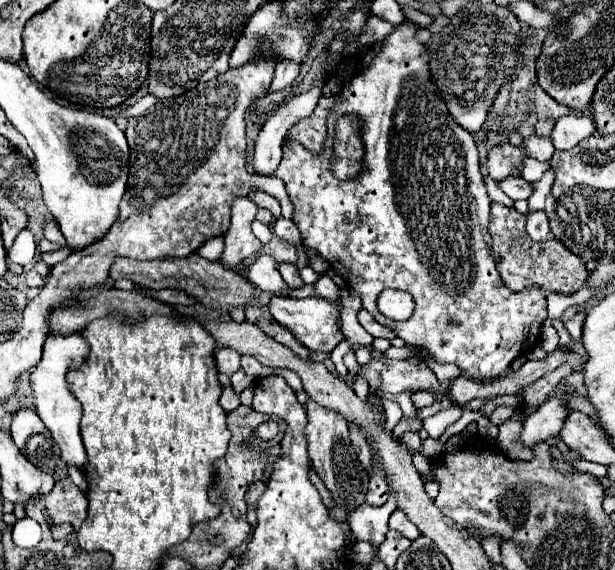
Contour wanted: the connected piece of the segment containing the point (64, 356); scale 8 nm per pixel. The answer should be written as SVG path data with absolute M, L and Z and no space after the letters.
M48 334L44 340L44 352L38 366L30 372L30 386L34 396L34 408L44 422L44 426L52 432L52 438L58 442L62 460L66 464L74 464L76 468L84 468L86 464L86 452L80 436L80 418L82 418L82 406L74 398L74 394L68 388L66 374L70 368L80 368L80 364L88 358L90 346L82 334Z

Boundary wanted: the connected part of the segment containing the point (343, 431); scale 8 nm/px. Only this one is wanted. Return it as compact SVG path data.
M308 400L308 426L306 426L306 440L308 440L308 454L312 468L328 488L334 506L328 510L332 520L336 522L348 522L348 512L362 506L366 502L366 490L368 490L368 476L364 476L364 470L360 468L358 456L350 444L350 432L348 424L342 416L336 416L336 412L320 408L314 400Z

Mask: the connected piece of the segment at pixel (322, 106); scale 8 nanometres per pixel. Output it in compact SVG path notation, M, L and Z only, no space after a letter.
M320 98L320 104L316 106L316 112L304 120L300 120L300 124L296 124L296 128L292 128L292 132L288 132L290 140L296 140L300 144L304 144L304 148L308 148L310 152L322 152L324 148L324 140L326 140L326 116L332 108L332 104L336 104L338 98Z

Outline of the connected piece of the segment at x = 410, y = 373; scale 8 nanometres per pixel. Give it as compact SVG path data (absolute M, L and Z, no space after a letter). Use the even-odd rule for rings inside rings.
M374 352L374 354L372 354L372 360L370 360L366 366L362 366L362 372L360 372L360 374L368 378L370 388L372 388L372 392L374 392L376 396L380 396L380 398L384 398L384 400L396 402L396 404L402 408L404 416L414 416L414 414L418 412L420 418L428 418L428 416L440 412L440 410L452 406L452 404L448 404L448 400L444 400L444 392L440 392L440 384L438 384L438 380L436 380L434 372L432 372L426 364L416 364L416 362L412 362L412 360L390 360L390 358L384 358L380 352ZM416 390L434 390L434 392L436 392L436 394L434 394L434 396L436 396L436 402L434 402L432 406L428 406L428 408L416 410L414 404L412 404L412 394L414 394Z

